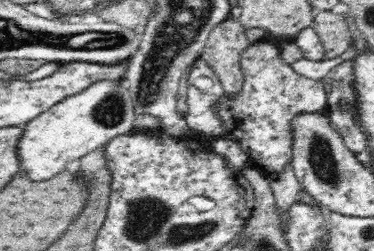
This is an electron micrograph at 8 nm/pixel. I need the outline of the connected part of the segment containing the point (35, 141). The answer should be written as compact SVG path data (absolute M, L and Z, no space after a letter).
M97 80L84 91L67 96L23 126L17 144L20 168L30 180L50 180L64 171L66 164L72 160L81 159L104 147L115 136L131 132L134 120L134 101L126 81Z

